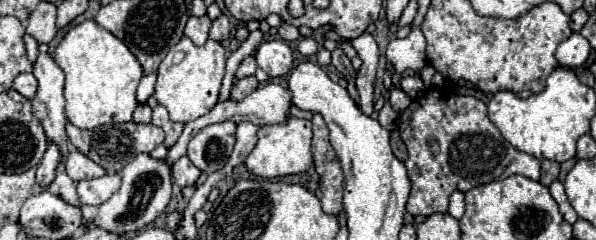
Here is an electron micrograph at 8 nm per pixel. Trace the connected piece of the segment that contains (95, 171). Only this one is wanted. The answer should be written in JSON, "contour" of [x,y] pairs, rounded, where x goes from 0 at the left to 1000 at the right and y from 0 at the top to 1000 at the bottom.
{"contour":[[[119,625],[116,658],[112,658],[112,725],[126,758],[133,758],[133,750],[146,750],[146,742],[176,733],[180,708],[169,700],[166,683],[159,683],[156,667],[149,667],[146,650],[139,650],[133,625]]]}

